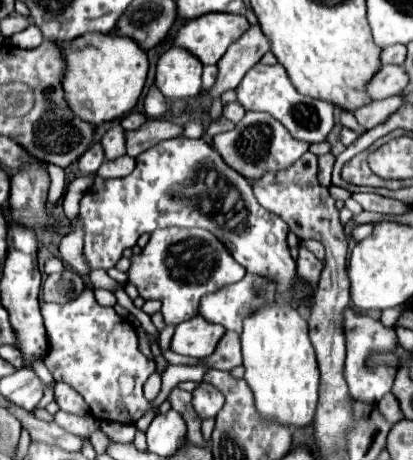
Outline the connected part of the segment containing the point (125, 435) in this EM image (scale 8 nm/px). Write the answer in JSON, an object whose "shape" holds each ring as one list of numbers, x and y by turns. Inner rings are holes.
{"shape":[[118,424,118,426,104,426,104,432,108,430,108,436,112,438,112,442,132,442,134,440,134,432,136,432,136,426,124,426,124,424]]}

